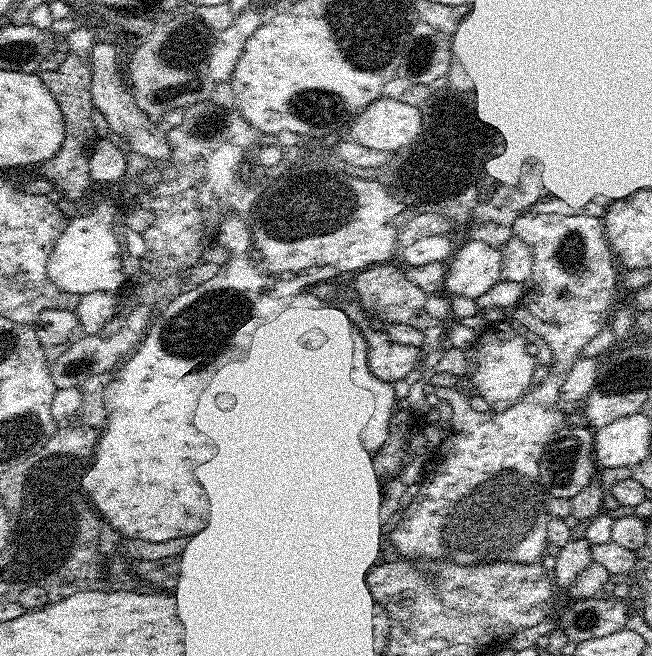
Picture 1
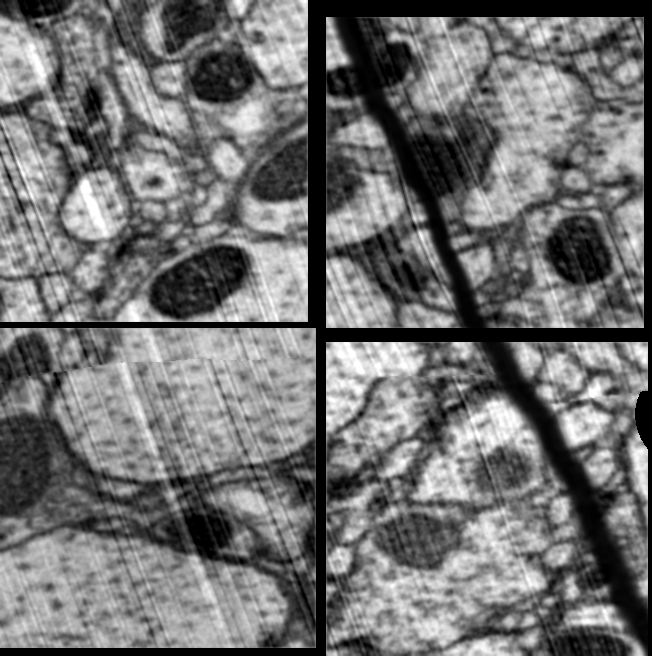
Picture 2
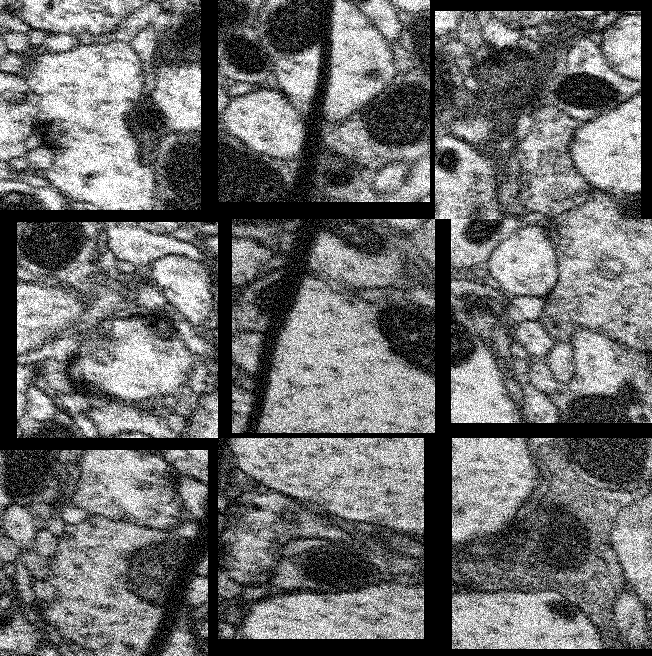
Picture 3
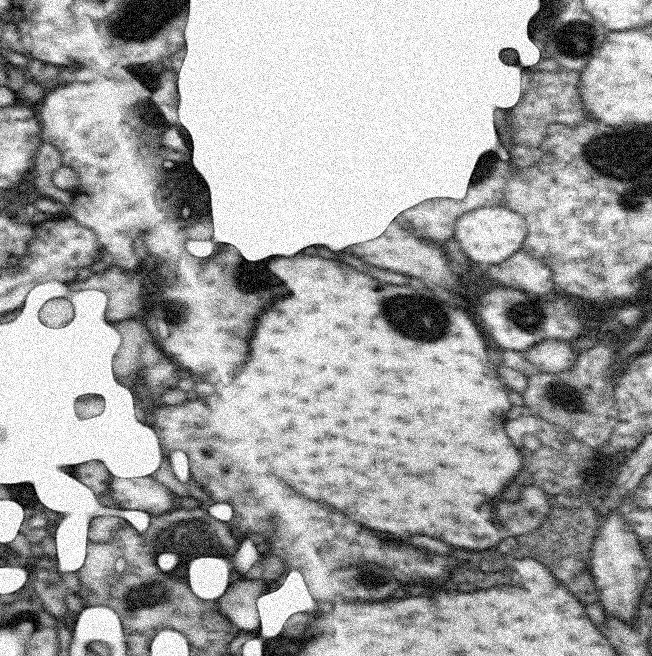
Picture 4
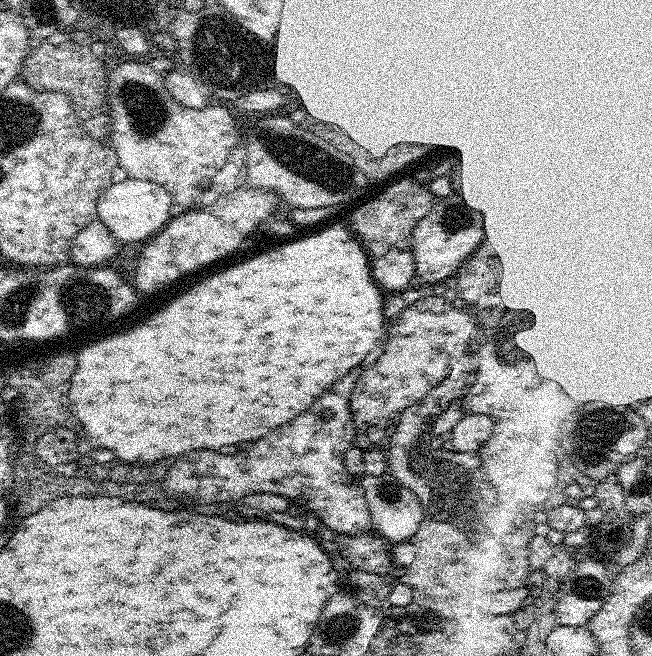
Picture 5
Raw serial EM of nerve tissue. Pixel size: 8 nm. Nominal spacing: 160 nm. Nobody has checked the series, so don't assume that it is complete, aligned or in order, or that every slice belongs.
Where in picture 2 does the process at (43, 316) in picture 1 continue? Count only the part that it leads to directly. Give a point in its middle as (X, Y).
(55, 288)

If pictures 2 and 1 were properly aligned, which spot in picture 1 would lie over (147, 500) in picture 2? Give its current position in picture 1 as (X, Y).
(170, 561)

